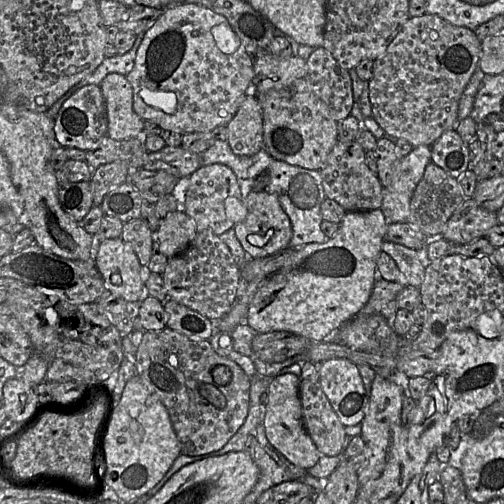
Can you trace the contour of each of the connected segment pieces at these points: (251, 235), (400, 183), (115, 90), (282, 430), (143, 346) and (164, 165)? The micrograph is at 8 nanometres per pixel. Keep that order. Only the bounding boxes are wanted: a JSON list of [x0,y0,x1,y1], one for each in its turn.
[[235,188,292,258],[380,145,431,226],[99,73,144,140],[263,374,322,469],[136,328,252,456],[142,145,201,179]]

